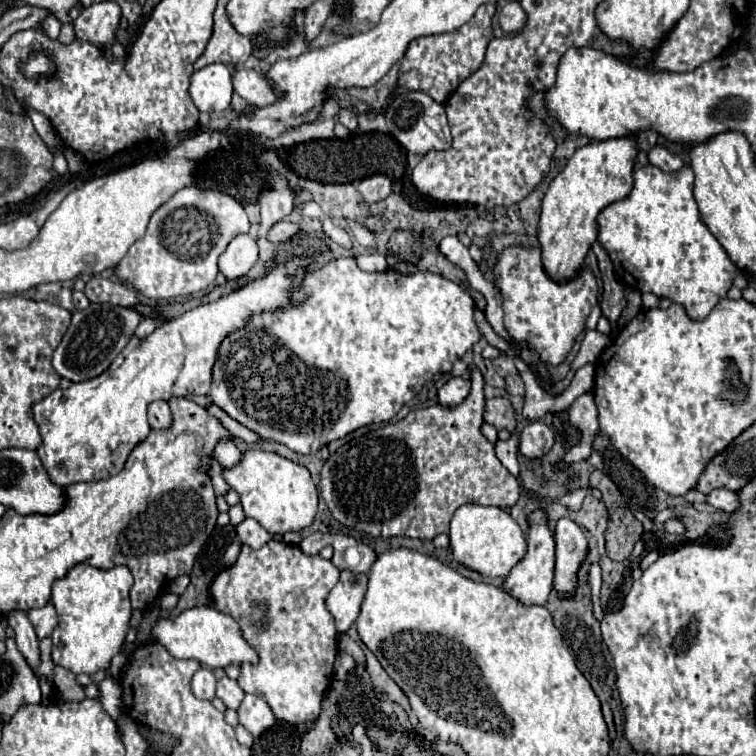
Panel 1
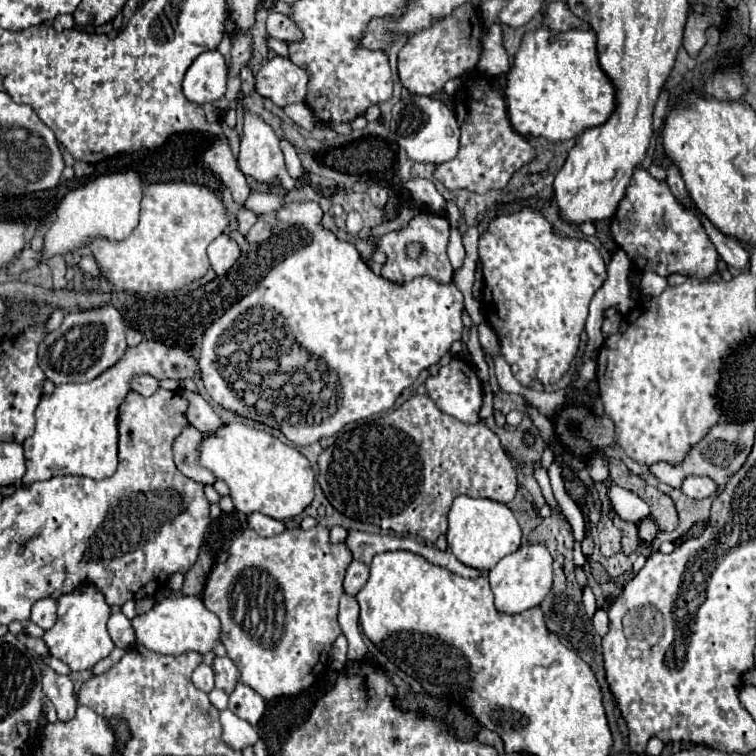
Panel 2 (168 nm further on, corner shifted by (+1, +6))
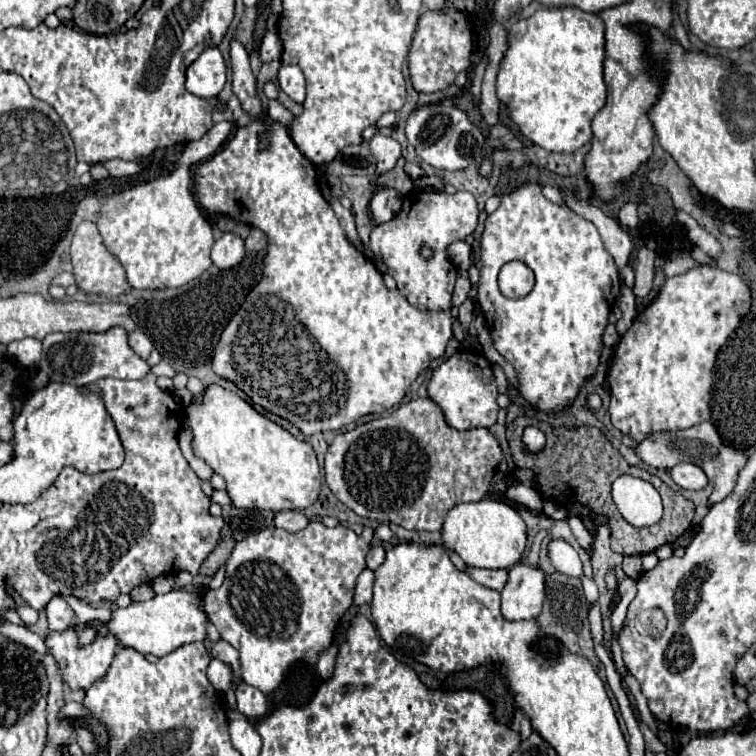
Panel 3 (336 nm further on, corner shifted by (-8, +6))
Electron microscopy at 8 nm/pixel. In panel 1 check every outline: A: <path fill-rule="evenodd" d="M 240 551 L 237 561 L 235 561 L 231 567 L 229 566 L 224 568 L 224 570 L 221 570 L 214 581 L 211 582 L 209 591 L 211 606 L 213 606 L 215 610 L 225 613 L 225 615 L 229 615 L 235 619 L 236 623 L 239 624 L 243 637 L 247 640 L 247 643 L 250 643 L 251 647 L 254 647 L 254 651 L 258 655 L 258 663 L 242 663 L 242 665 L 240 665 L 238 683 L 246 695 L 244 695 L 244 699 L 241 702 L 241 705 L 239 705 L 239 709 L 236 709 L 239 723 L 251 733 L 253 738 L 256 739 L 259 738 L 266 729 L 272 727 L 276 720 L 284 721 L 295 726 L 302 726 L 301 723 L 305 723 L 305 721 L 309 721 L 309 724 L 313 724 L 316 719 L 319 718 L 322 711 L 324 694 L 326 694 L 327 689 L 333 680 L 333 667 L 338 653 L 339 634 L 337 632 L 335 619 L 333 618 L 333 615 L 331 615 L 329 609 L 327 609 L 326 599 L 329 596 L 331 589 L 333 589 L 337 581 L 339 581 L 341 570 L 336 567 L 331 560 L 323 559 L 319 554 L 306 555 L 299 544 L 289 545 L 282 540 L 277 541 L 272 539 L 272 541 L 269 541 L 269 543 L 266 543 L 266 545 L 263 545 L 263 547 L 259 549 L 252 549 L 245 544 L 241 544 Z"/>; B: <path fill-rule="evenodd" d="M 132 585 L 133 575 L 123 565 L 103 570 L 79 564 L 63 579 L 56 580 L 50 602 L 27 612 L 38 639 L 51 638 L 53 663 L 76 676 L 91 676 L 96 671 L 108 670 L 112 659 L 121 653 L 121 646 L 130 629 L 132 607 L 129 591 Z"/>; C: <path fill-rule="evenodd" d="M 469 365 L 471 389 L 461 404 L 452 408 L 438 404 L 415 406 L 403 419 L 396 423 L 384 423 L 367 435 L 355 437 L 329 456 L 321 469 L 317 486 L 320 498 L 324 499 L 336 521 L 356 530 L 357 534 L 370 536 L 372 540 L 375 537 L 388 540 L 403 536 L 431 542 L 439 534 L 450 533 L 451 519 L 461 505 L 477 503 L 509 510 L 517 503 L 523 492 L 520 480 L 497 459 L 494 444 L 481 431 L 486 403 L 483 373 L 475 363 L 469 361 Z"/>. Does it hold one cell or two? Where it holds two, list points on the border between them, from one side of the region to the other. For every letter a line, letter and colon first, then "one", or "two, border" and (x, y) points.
A: two, border (246, 694), (251, 692), (260, 696), (276, 719)
B: two, border (50, 602), (54, 606), (58, 617), (58, 622), (51, 631), (50, 636)
C: one

